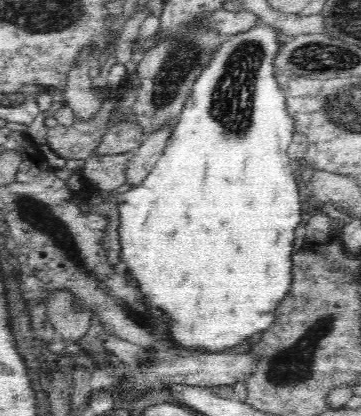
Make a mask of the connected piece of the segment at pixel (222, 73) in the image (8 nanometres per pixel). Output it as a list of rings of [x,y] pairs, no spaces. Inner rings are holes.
[[[254,25],[250,30],[229,36],[214,54],[214,60],[200,72],[194,83],[188,100],[178,116],[177,123],[171,130],[168,144],[165,146],[162,156],[156,161],[152,172],[136,186],[126,192],[118,194],[116,200],[120,212],[120,254],[126,263],[126,273],[134,281],[138,289],[142,291],[144,301],[149,308],[162,310],[163,314],[169,314],[171,322],[168,323],[170,335],[174,341],[174,347],[179,352],[192,350],[199,346],[211,352],[219,352],[226,348],[236,346],[243,340],[257,332],[264,332],[276,318],[277,304],[284,298],[292,284],[294,239],[296,228],[302,222],[300,209],[300,192],[298,191],[297,173],[290,169],[290,157],[287,150],[294,136],[294,119],[286,111],[284,92],[276,79],[275,59],[278,50],[278,32],[270,25]]]

